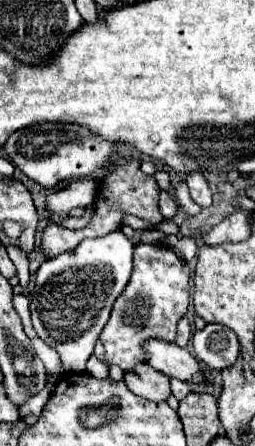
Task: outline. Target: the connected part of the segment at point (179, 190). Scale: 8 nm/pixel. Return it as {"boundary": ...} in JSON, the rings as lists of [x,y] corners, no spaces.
{"boundary":[[[184,181],[174,185],[174,197],[176,197],[180,209],[184,209],[188,215],[198,215],[200,213],[200,207],[190,199],[190,193],[188,193],[188,187],[186,187]]]}

